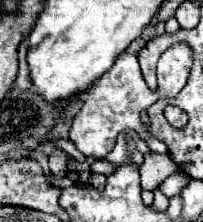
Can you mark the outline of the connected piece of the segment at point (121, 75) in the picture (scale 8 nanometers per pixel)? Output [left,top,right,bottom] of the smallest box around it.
[70,51,160,160]

